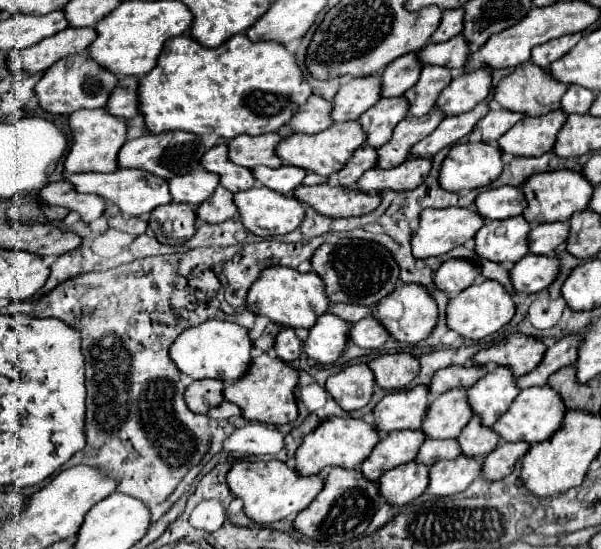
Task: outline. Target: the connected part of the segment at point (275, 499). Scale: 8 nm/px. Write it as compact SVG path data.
M237 461L227 477L227 487L233 497L239 497L243 501L245 515L261 525L269 525L283 519L293 519L297 513L301 513L323 489L323 479L319 475L311 477L299 477L295 469L287 467L283 461Z

